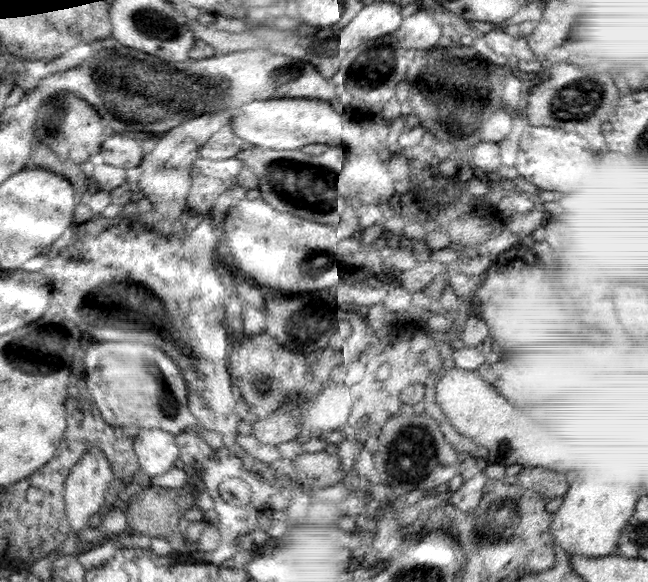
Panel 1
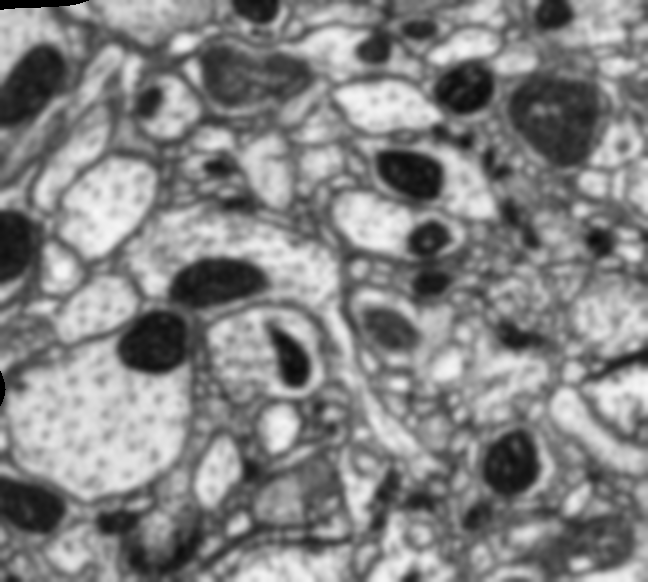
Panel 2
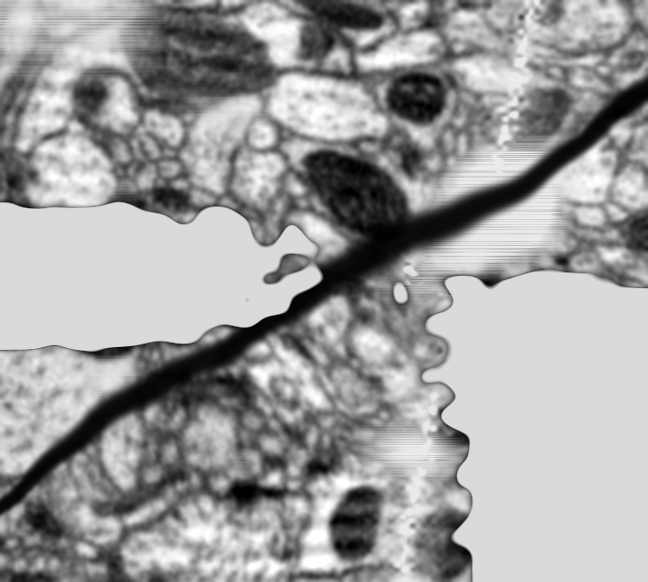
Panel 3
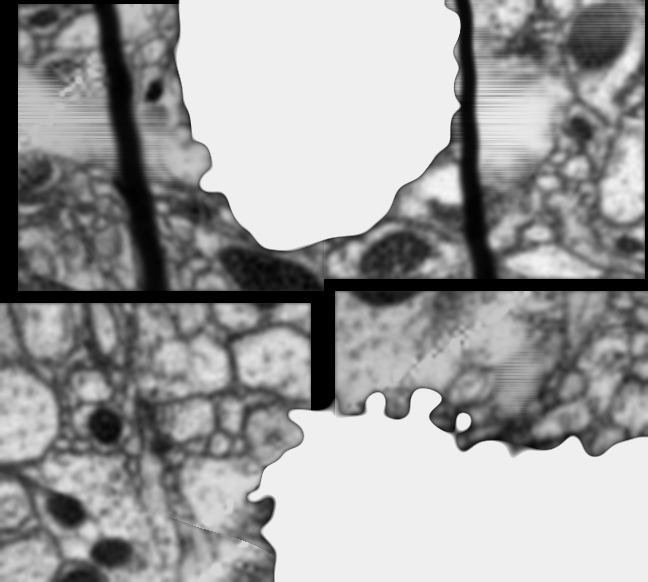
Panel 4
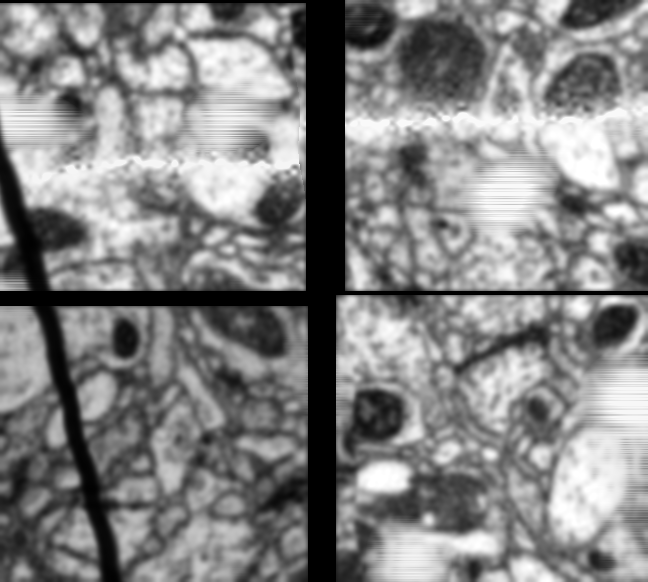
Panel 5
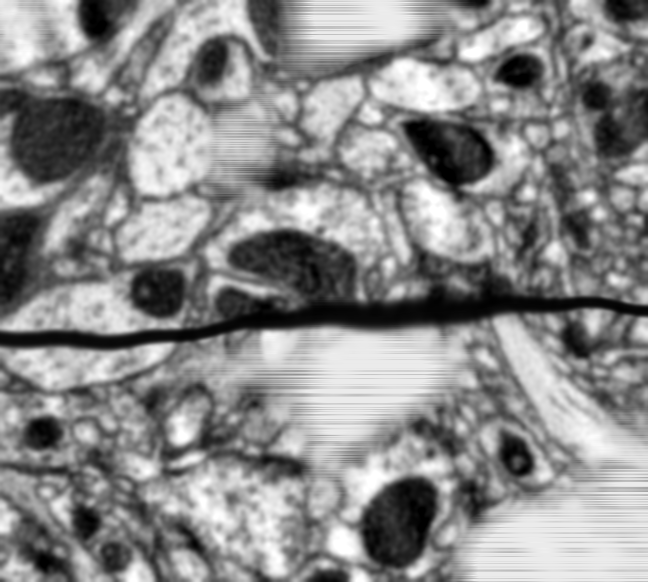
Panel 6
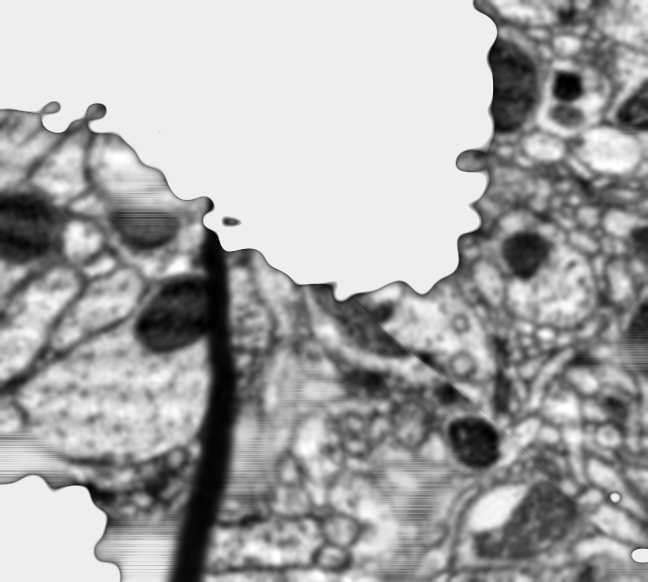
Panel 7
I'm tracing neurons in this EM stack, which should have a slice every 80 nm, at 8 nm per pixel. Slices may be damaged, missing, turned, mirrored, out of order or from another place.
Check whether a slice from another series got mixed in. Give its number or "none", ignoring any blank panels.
none

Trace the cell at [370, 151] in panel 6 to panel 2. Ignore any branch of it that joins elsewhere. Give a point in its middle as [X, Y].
[318, 164]

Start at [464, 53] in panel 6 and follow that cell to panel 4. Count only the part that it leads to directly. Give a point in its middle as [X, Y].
[92, 29]

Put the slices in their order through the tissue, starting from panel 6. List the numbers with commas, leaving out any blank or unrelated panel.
6, 3, 1, 2, 5, 4, 7

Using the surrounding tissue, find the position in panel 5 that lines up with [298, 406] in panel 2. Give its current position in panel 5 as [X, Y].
[122, 373]

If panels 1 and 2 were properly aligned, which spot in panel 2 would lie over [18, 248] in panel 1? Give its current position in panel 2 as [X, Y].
[96, 251]

